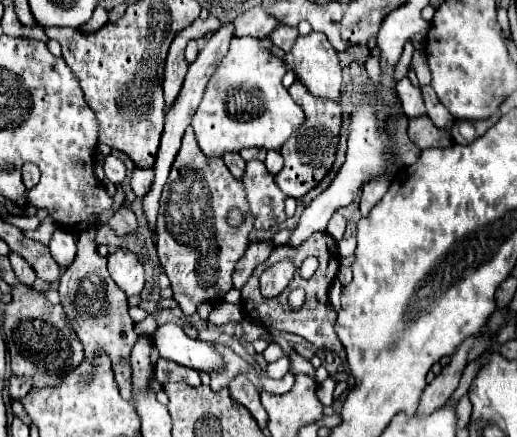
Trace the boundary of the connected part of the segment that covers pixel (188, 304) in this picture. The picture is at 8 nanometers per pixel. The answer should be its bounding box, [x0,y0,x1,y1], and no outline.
[155,127,253,317]

